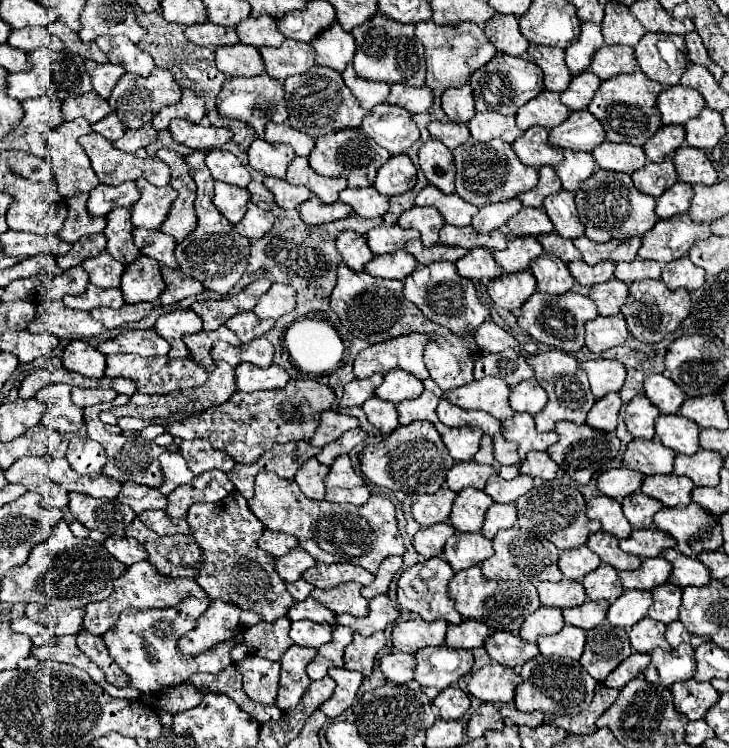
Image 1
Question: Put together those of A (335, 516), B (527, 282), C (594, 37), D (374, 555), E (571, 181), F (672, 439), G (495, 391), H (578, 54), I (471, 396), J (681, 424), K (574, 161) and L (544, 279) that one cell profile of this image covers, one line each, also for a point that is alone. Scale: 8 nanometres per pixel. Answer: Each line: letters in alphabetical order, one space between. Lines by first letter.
A D
B
C H
E K
F J
G I
L

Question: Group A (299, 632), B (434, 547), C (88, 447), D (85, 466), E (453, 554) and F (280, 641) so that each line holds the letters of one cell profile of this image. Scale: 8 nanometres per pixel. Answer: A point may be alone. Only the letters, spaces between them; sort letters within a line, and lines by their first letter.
A
B
C D
E
F

